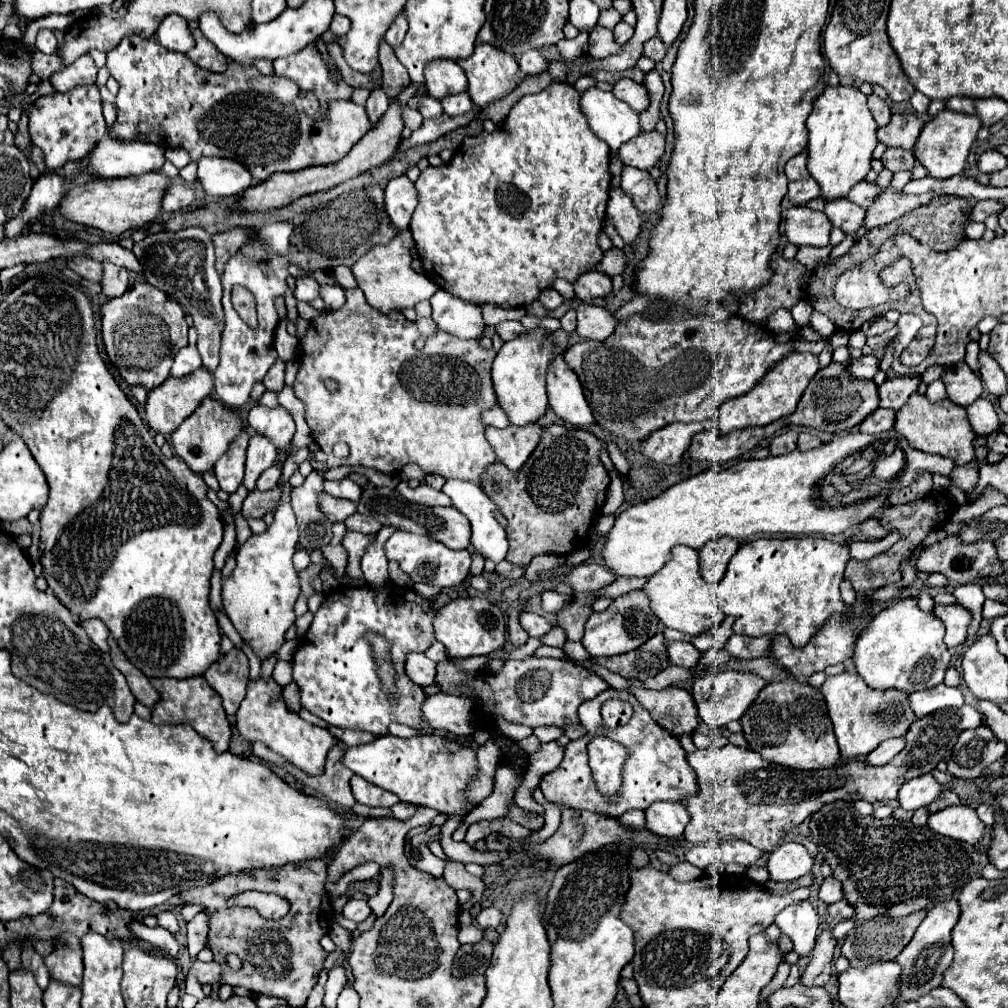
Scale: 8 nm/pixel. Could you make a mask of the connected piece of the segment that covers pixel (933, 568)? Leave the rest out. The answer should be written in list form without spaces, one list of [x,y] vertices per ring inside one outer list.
[[[944,538],[942,542],[936,542],[928,548],[924,548],[918,556],[916,556],[916,570],[918,572],[942,572],[946,574],[952,582],[956,584],[968,584],[968,582],[976,582],[978,578],[990,578],[990,576],[1000,576],[1004,574],[1004,566],[996,554],[996,546],[994,542],[988,540],[980,540],[976,544],[960,544],[958,538]]]

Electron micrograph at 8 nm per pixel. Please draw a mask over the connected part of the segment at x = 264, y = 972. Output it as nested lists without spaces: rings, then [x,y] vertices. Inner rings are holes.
[[[308,860],[300,864],[284,864],[280,870],[252,870],[252,872],[238,872],[230,876],[222,876],[214,880],[212,884],[206,884],[202,888],[190,888],[182,894],[186,904],[202,904],[210,912],[210,948],[214,952],[214,960],[222,962],[226,960],[226,954],[236,954],[242,960],[240,970],[224,970],[224,976],[220,984],[232,984],[232,986],[244,986],[250,992],[258,992],[264,996],[274,996],[282,998],[288,1002],[288,1006],[304,1007],[306,1001],[318,982],[318,974],[324,968],[326,960],[326,950],[320,946],[320,938],[328,932],[330,928],[330,918],[332,918],[332,902],[330,896],[324,892],[326,884],[326,864],[322,860]],[[246,890],[260,890],[260,892],[274,892],[290,902],[290,912],[282,920],[266,920],[258,914],[254,908],[242,908],[242,906],[232,906],[226,908],[226,902],[232,894],[240,894]],[[286,942],[290,946],[290,968],[286,970]]]

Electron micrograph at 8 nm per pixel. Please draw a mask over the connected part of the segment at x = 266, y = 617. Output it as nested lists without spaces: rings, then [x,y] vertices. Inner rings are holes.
[[[280,502],[274,512],[274,522],[262,534],[252,534],[236,552],[236,568],[228,580],[222,582],[222,600],[228,618],[264,660],[284,644],[286,630],[294,624],[294,602],[300,596],[298,574],[292,556],[298,546],[298,524],[288,502]]]

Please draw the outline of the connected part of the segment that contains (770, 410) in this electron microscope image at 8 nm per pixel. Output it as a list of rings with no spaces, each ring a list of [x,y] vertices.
[[[792,352],[792,356],[786,356],[782,364],[776,364],[776,368],[772,368],[772,372],[764,376],[764,380],[756,384],[756,388],[752,388],[752,392],[730,398],[722,404],[720,432],[728,434],[732,430],[740,430],[748,426],[766,426],[778,418],[790,416],[796,410],[800,396],[804,394],[808,382],[814,378],[816,372],[818,372],[818,356],[808,352]]]

